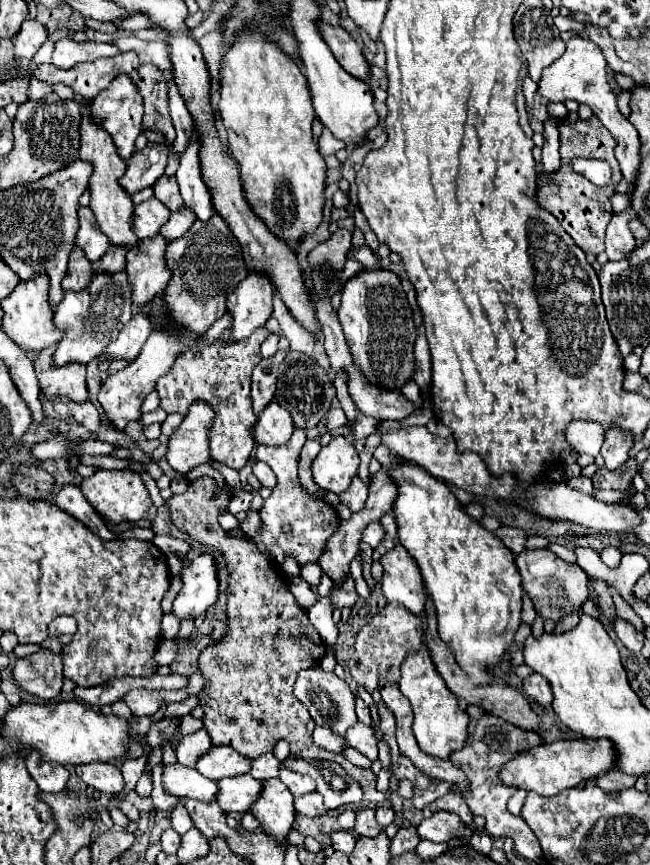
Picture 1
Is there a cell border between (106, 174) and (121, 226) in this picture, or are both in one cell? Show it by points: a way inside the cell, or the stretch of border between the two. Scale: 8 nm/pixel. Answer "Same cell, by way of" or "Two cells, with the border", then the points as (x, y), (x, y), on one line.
Same cell, by way of (114, 224)

